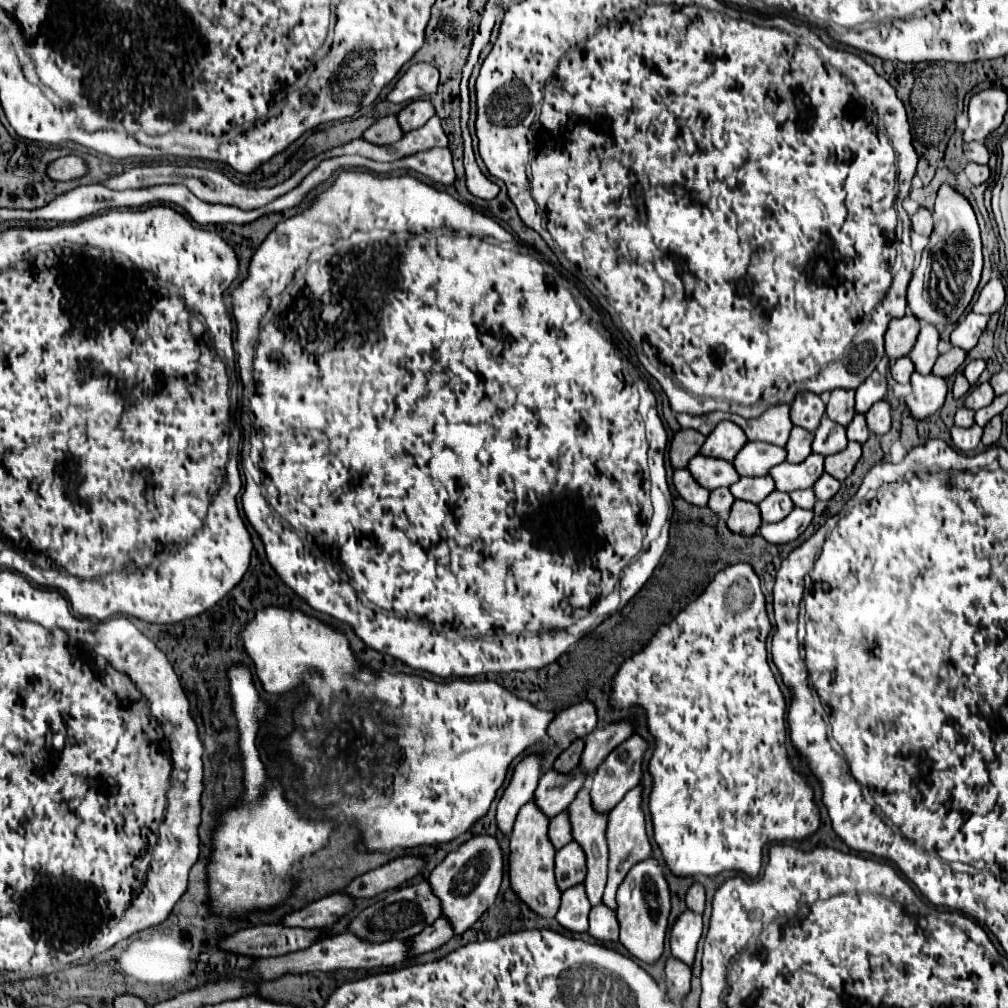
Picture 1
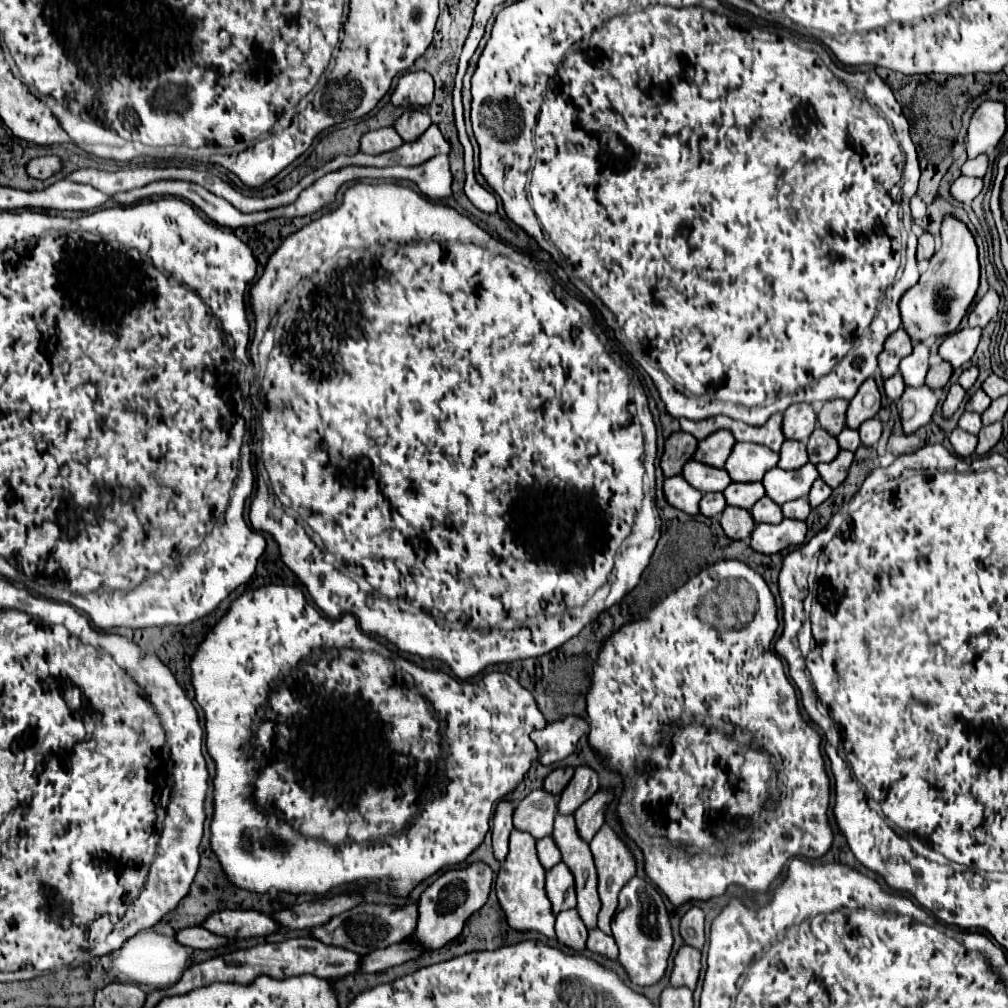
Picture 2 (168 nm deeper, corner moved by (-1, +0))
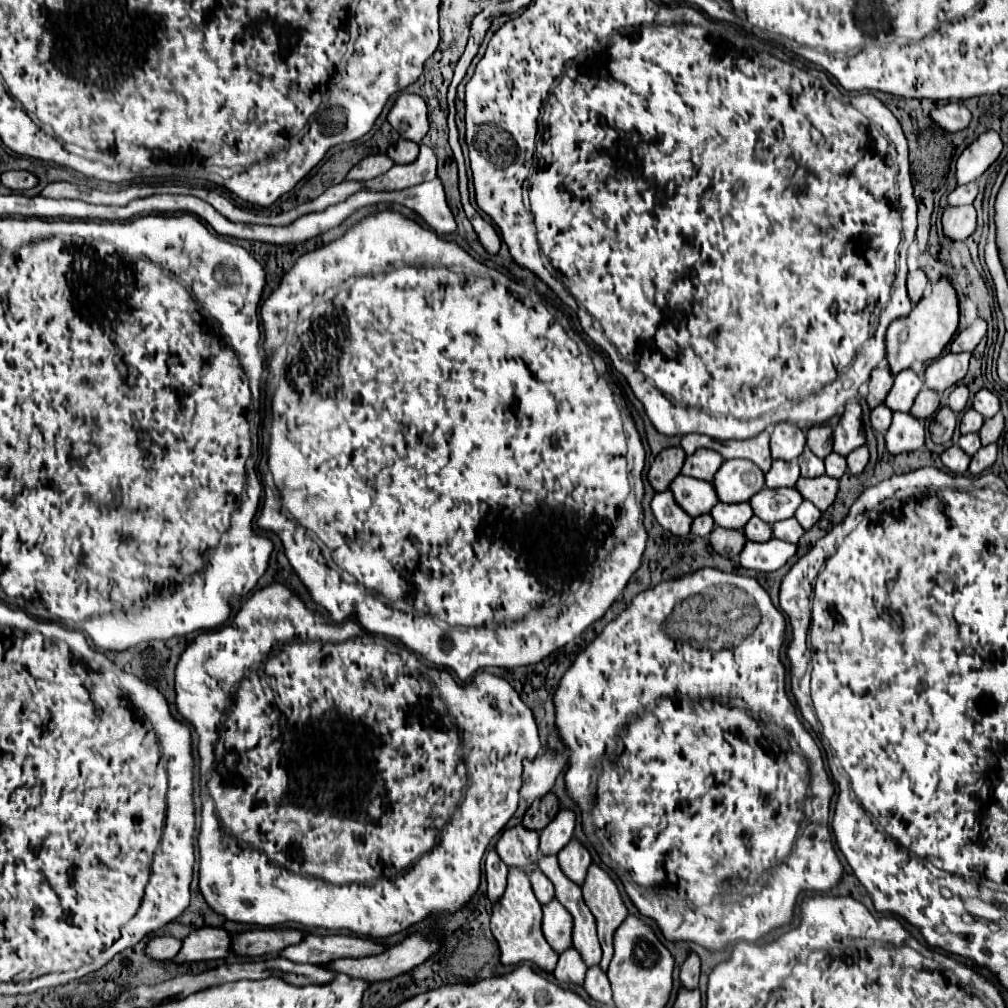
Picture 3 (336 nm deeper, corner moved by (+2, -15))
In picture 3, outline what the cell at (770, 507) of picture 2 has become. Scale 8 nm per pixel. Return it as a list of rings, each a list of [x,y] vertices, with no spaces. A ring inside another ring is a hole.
[[[751,517],[747,521],[747,525],[743,527],[743,533],[749,541],[757,541],[757,543],[763,543],[763,541],[771,539],[771,535],[773,535],[771,527],[765,521],[761,521],[759,517]]]

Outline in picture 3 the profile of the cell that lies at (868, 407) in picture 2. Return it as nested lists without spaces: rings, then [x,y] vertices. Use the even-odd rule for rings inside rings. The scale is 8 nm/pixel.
[[[845,405],[845,413],[833,431],[833,451],[847,457],[857,447],[865,445],[865,433],[861,427],[861,405]]]

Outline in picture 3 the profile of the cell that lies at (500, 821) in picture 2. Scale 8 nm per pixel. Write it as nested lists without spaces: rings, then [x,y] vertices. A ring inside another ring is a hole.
[[[495,851],[487,853],[485,859],[485,877],[487,877],[487,897],[491,903],[497,903],[505,891],[507,885],[507,865],[499,859]]]

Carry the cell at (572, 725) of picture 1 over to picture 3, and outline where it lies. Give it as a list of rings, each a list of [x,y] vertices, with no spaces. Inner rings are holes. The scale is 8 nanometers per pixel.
[[[541,753],[535,757],[535,761],[523,761],[523,787],[521,787],[521,799],[527,803],[535,799],[543,799],[557,775],[561,773],[565,765],[565,755],[555,755],[555,753]]]

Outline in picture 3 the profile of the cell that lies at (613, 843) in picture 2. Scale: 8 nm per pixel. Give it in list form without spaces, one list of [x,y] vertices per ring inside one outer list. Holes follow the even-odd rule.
[[[599,865],[589,867],[587,879],[583,883],[583,901],[595,917],[597,935],[603,949],[603,959],[599,965],[603,971],[607,971],[613,957],[613,933],[629,913],[621,901],[613,879]]]

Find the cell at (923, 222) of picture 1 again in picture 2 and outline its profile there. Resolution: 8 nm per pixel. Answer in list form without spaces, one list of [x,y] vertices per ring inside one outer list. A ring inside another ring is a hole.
[[[930,232],[920,234],[918,238],[918,260],[930,258],[934,254],[934,236]]]

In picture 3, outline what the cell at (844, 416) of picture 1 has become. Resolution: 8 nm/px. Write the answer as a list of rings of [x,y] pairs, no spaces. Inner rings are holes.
[[[815,425],[807,431],[807,447],[819,457],[825,459],[833,451],[833,429],[829,425]]]

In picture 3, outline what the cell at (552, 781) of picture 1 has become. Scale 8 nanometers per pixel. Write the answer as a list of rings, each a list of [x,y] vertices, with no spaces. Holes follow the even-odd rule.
[[[523,825],[505,829],[495,849],[507,867],[531,865],[539,857],[539,833],[527,831]]]

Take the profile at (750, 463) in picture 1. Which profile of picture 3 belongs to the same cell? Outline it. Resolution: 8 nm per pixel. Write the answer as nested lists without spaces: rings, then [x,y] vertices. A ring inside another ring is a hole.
[[[743,459],[725,461],[713,477],[713,487],[719,501],[743,503],[765,487],[765,475],[755,467],[755,463],[747,463]]]

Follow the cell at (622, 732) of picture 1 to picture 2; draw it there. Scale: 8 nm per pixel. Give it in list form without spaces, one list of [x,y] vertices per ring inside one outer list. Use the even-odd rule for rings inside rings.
[[[578,766],[574,772],[574,778],[570,784],[564,788],[560,794],[558,802],[558,812],[560,814],[572,814],[580,804],[584,804],[596,790],[600,788],[598,784],[598,774],[590,766]]]

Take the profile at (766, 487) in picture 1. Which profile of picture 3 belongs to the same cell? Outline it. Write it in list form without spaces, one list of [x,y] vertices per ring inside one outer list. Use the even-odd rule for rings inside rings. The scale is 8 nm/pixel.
[[[717,503],[711,509],[711,517],[715,519],[715,525],[725,529],[743,529],[745,523],[753,517],[749,503]]]

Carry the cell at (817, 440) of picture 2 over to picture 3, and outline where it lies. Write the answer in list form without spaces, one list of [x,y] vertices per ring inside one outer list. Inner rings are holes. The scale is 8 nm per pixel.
[[[807,447],[803,455],[799,455],[799,467],[801,467],[801,477],[821,477],[825,473],[823,461],[815,457]]]

